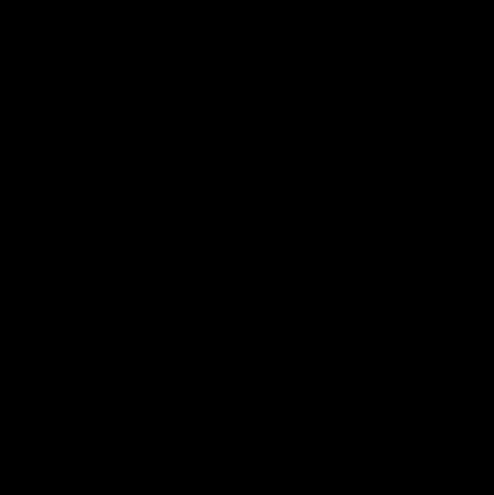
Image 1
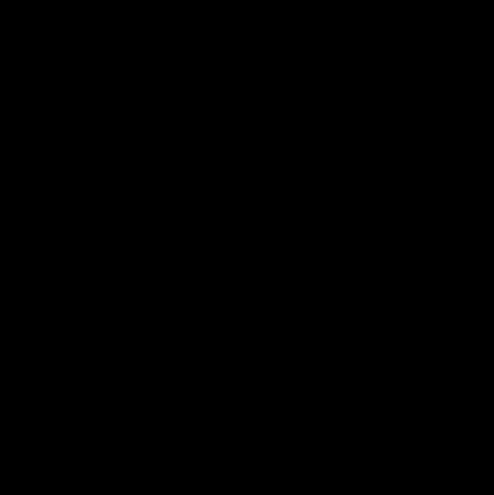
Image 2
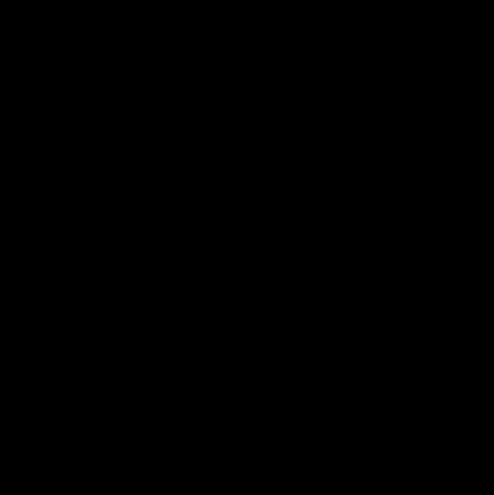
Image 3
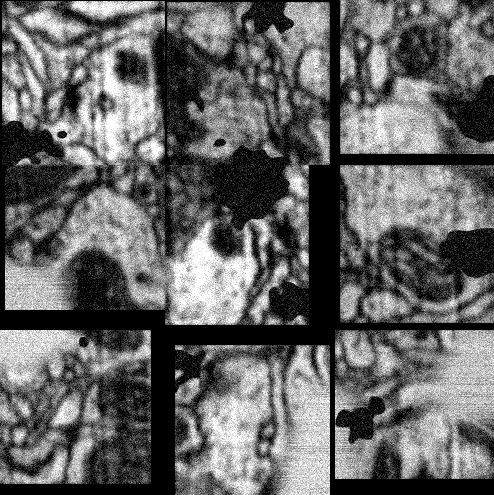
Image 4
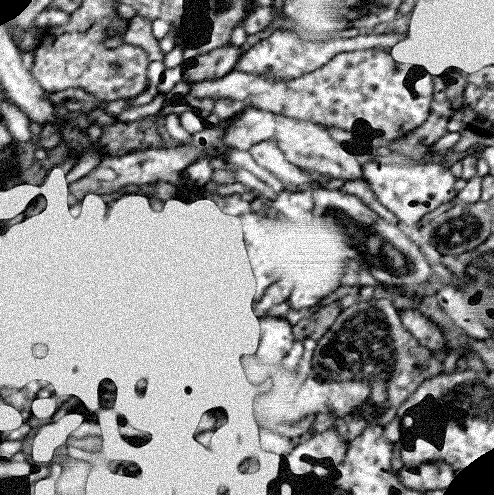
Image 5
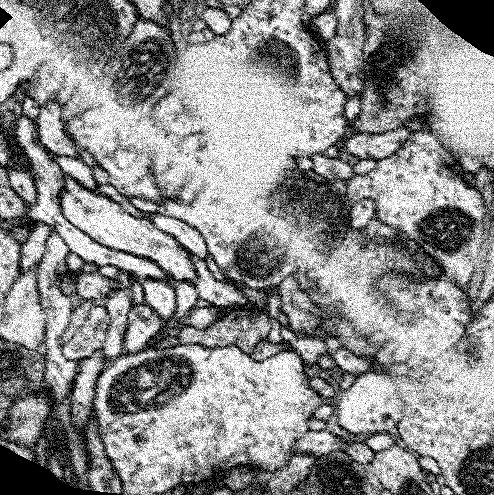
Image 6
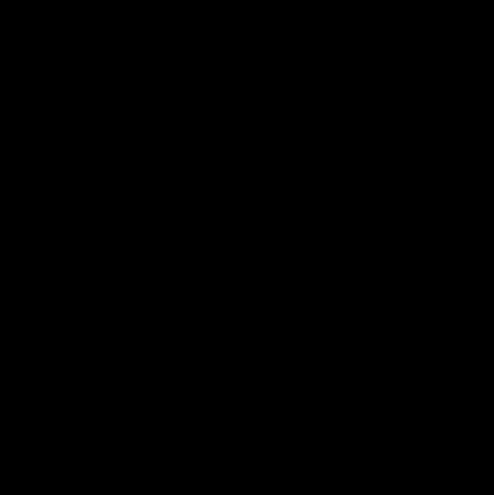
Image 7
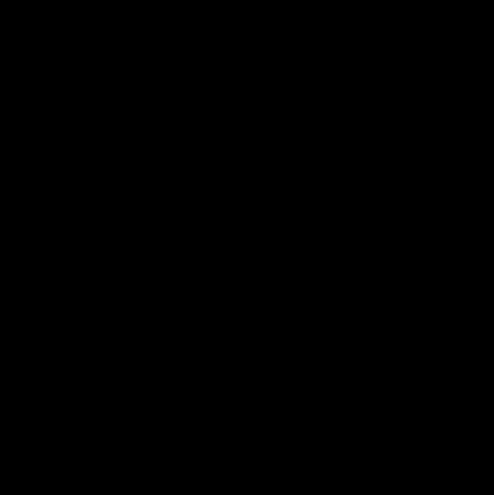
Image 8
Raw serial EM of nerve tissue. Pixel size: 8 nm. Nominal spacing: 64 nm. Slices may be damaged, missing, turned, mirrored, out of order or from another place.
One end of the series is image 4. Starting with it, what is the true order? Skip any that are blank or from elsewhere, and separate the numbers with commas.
4, 6, 5

